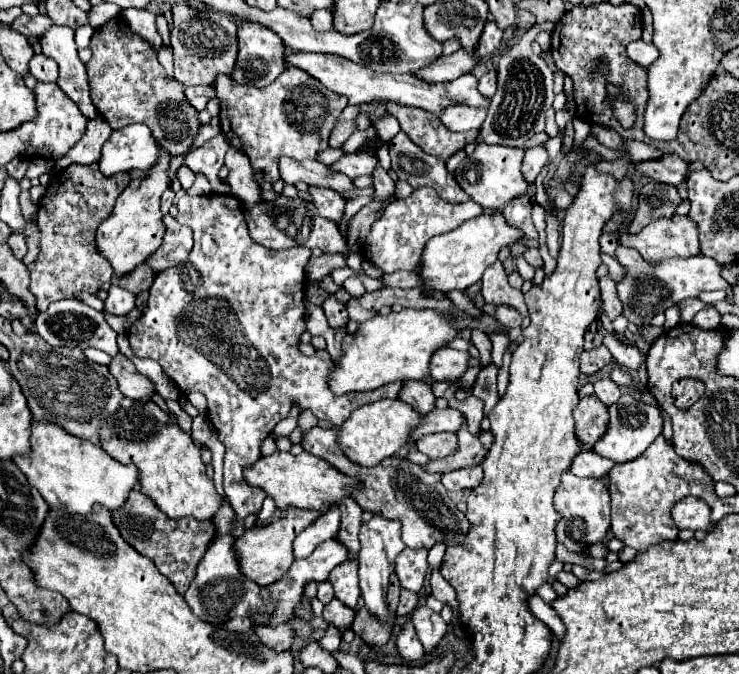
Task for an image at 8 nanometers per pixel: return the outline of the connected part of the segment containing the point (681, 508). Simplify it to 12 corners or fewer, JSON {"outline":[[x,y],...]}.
{"outline":[[685,497],[673,507],[679,529],[711,531],[711,507]]}

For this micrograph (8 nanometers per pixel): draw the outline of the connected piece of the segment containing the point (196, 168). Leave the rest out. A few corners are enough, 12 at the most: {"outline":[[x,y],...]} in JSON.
{"outline":[[223,133],[193,149],[183,165],[207,177],[215,195],[231,187],[219,179],[229,141]]}

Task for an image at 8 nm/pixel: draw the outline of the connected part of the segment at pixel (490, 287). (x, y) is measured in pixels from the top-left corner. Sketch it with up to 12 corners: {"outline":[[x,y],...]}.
{"outline":[[501,261],[487,267],[481,295],[486,303],[509,305],[529,316],[521,289],[507,283]]}

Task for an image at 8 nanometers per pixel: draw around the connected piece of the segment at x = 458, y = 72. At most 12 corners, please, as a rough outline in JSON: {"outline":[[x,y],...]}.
{"outline":[[467,49],[437,59],[433,67],[417,71],[431,83],[453,81],[471,73],[477,57]]}

